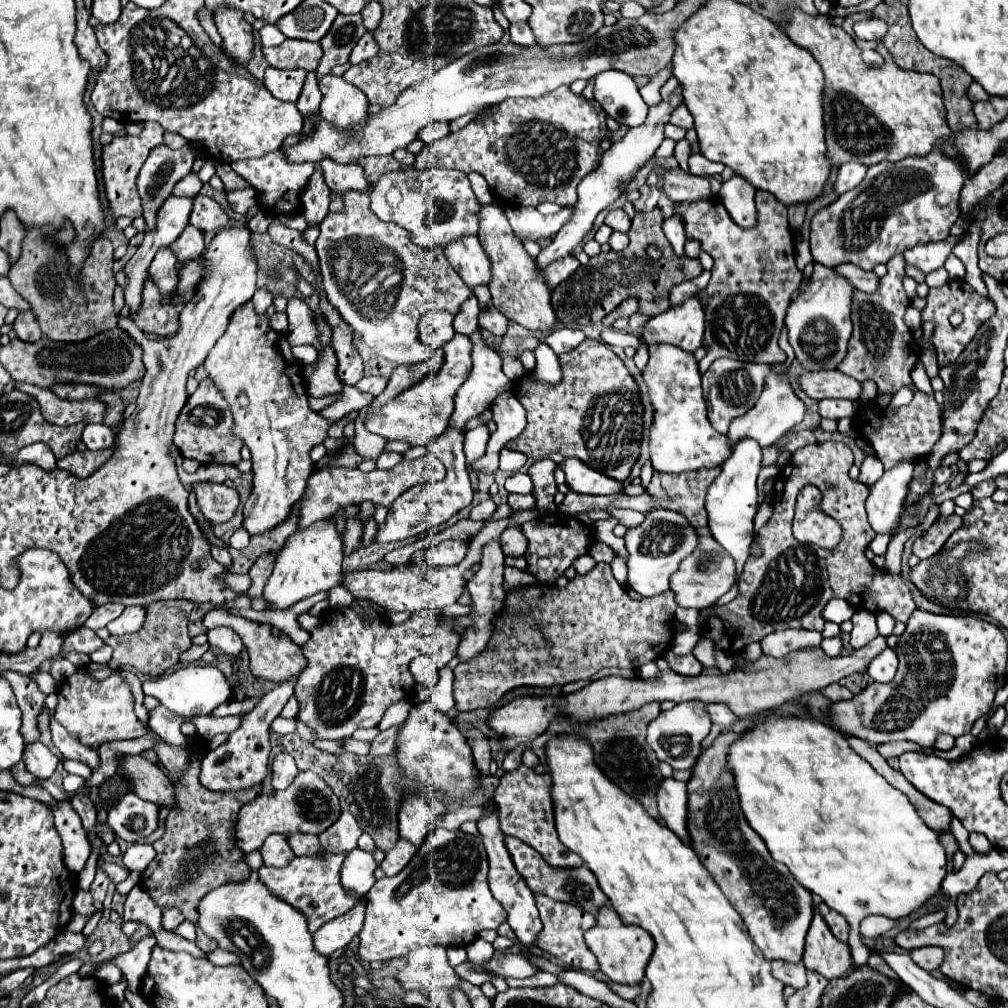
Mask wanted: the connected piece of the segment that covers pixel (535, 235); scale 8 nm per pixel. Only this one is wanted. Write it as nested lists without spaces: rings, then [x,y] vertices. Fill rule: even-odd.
[[[508,206],[506,216],[518,238],[532,238],[532,240],[552,238],[572,218],[572,206],[562,208],[560,212],[548,216],[542,216],[536,208]]]

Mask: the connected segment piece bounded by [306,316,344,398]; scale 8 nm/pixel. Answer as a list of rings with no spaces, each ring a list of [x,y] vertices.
[[[316,316],[316,324],[318,324],[318,330],[320,330],[320,340],[324,344],[324,352],[322,352],[320,362],[314,362],[306,368],[306,380],[308,380],[308,394],[319,398],[339,393],[344,388],[344,384],[338,380],[338,374],[336,374],[338,362],[336,362],[334,350],[332,350],[332,344],[330,344],[332,332],[322,322],[320,316]]]

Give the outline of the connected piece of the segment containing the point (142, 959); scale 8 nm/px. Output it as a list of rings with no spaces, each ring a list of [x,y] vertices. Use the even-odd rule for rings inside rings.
[[[150,932],[130,952],[124,952],[124,954],[112,958],[112,962],[126,974],[128,988],[132,992],[138,992],[138,988],[140,988],[140,980],[142,980],[142,976],[146,972],[146,964],[150,960],[150,952],[152,952],[154,944],[156,944],[156,938]]]

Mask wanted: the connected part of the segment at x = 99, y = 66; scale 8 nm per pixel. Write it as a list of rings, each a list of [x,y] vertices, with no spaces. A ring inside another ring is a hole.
[[[78,6],[78,14],[76,14],[76,20],[78,20],[78,30],[76,30],[76,46],[80,50],[80,56],[86,58],[94,70],[102,72],[104,66],[106,66],[106,56],[104,56],[104,50],[98,46],[98,40],[96,40],[96,34],[94,34],[94,28],[90,26],[90,10],[84,8],[84,6]]]

